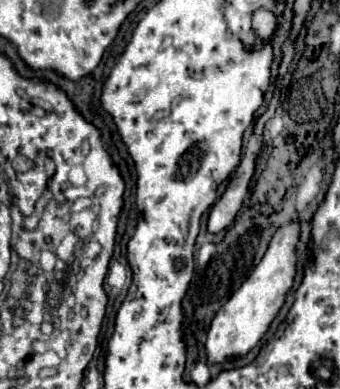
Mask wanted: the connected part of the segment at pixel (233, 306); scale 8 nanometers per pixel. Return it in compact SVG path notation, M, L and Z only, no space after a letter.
M292 220L284 226L280 226L270 246L256 266L256 270L246 278L246 282L230 296L230 300L218 310L214 316L208 338L206 338L206 352L212 362L224 362L232 356L244 356L248 354L266 334L270 322L280 312L286 294L290 292L294 280L296 280L296 244L300 240L300 222Z

